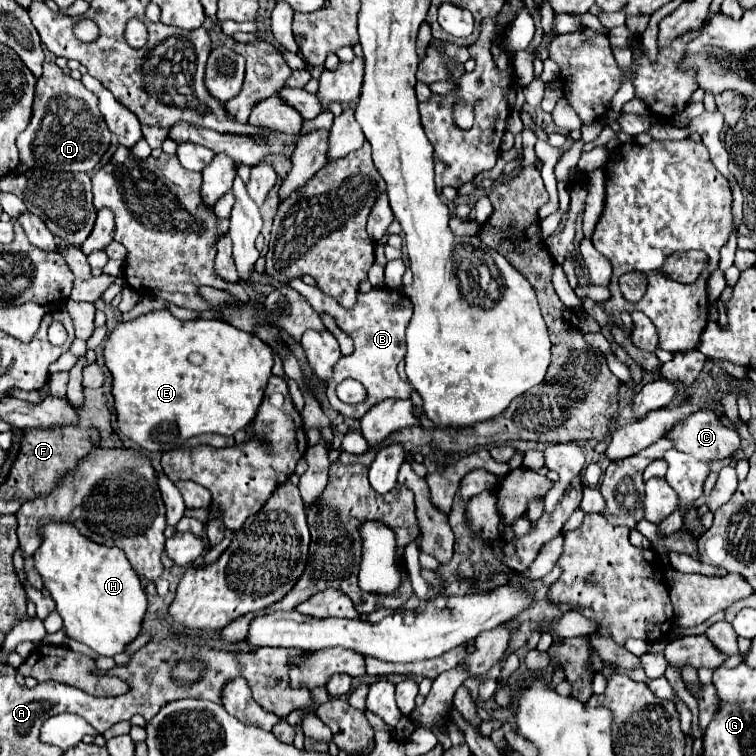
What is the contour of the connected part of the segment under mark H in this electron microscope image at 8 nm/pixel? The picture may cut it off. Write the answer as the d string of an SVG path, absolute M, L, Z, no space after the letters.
M46 525L44 541L34 553L34 567L42 575L70 639L88 645L102 657L114 657L138 637L148 599L120 549L96 545L70 525Z

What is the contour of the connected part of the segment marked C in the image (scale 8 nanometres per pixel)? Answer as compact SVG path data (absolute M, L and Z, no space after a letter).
M700 409L684 425L676 425L668 439L674 441L674 449L708 463L724 461L740 447L738 431L710 409Z

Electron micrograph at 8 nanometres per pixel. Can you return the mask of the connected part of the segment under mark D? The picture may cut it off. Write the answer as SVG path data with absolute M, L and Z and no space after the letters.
M44 63L44 73L36 81L32 119L16 141L20 151L20 173L24 173L26 167L90 173L108 151L110 141L112 133L98 111L98 97L88 91L82 81L66 75L56 63Z

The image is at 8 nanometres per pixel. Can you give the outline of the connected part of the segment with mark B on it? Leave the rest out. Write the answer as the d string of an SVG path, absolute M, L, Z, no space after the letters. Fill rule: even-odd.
M300 279L290 281L290 287L294 287L298 293L302 293L318 313L332 315L336 325L354 339L354 345L356 345L354 353L348 357L340 357L340 361L332 369L334 371L332 377L328 379L328 401L330 401L332 409L342 413L346 419L360 419L372 405L376 405L384 399L390 399L390 397L410 399L410 393L414 387L408 381L402 381L396 371L398 363L406 355L404 331L406 331L406 325L412 317L412 303L404 293L398 293L396 289L388 289L388 287L370 289L368 293L358 293L356 305L352 309L344 309L336 299L326 297L318 287L310 287L306 283L300 283ZM346 377L352 377L366 387L368 399L364 403L346 405L336 397L336 387Z

